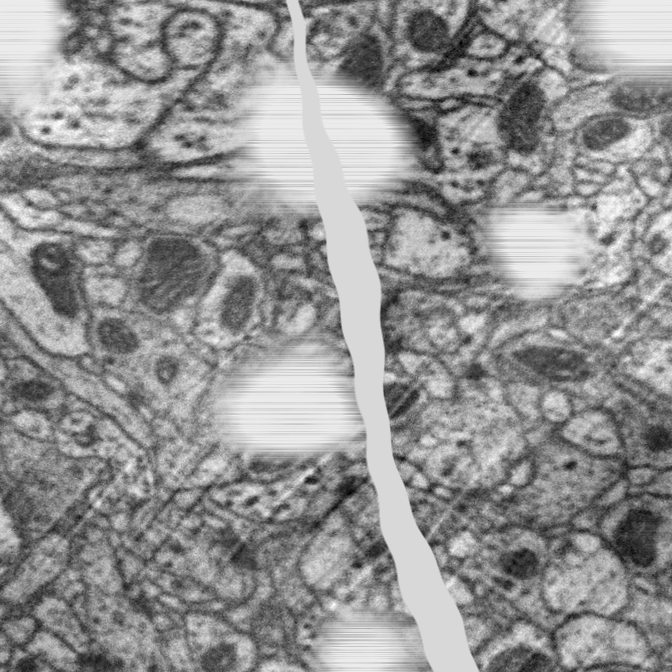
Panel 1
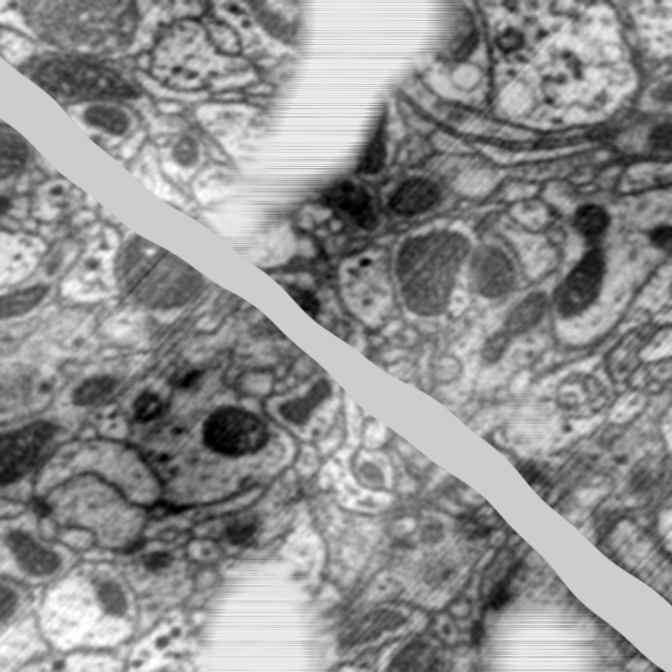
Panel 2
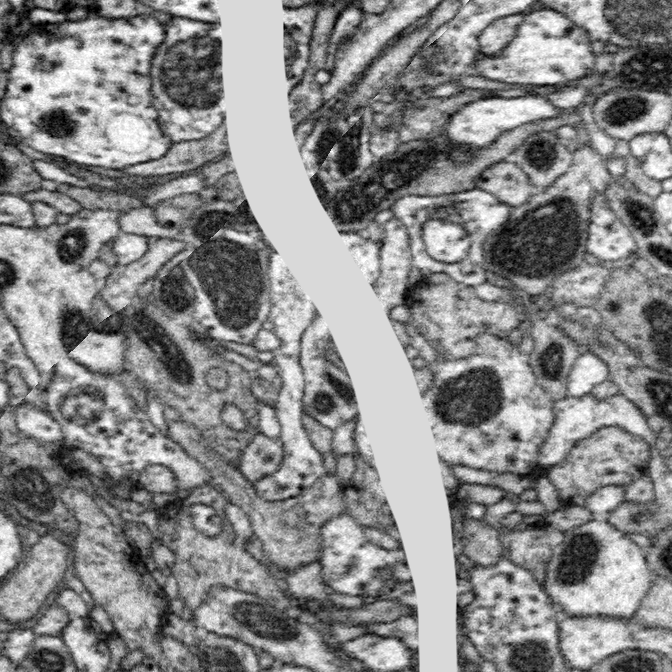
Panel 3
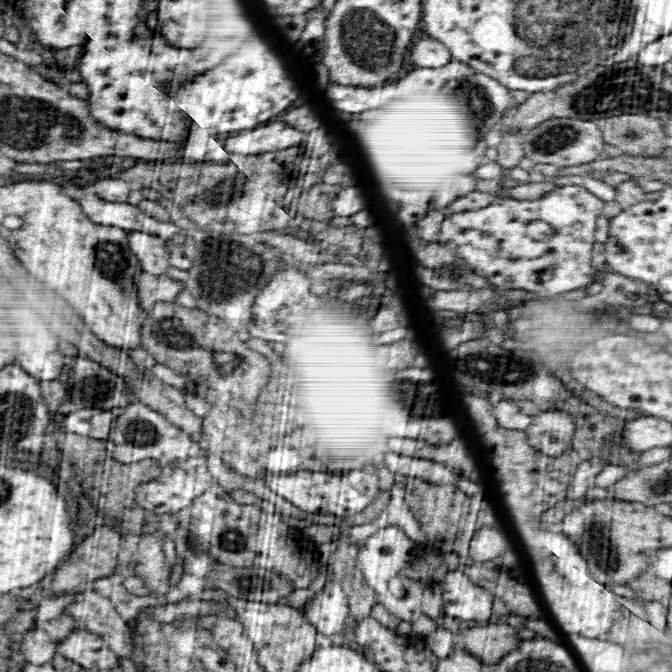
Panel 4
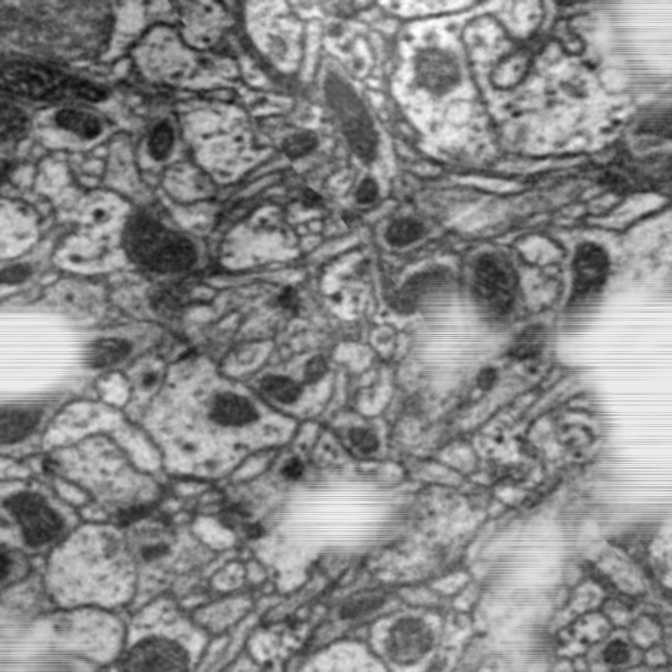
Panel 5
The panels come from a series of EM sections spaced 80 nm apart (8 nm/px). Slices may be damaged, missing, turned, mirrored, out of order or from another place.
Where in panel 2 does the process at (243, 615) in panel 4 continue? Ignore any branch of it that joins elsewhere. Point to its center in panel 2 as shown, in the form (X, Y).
(413, 667)

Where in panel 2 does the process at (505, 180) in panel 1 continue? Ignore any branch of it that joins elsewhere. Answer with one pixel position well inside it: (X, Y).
(215, 183)

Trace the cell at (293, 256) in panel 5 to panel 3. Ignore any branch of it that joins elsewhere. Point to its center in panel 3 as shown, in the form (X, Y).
(447, 242)

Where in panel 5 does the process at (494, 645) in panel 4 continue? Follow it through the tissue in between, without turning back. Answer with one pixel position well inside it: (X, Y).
(218, 616)

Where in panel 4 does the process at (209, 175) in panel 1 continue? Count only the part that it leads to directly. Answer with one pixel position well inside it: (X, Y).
(276, 137)

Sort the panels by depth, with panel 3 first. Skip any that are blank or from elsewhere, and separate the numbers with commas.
3, 2, 5, 1, 4

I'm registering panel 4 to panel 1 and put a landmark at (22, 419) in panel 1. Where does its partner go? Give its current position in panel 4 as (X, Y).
(73, 418)

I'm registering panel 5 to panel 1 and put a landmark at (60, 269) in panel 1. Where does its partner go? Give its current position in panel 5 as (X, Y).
(583, 273)

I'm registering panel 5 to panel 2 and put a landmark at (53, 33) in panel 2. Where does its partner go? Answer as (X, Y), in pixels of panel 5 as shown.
(26, 36)

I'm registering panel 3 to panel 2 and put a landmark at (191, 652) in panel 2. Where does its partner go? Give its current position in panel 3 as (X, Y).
(497, 619)

